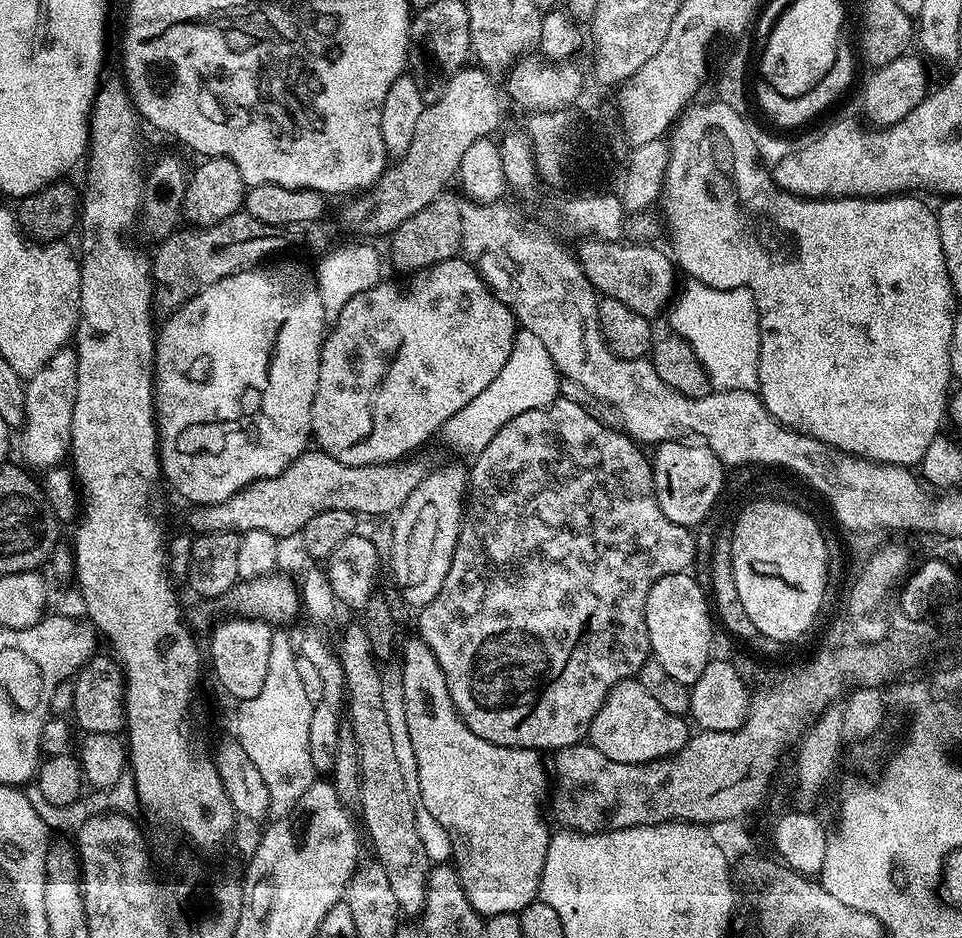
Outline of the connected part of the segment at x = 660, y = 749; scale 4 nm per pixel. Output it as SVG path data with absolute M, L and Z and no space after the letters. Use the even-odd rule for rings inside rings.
M639 679L623 680L618 682L610 691L606 702L598 710L598 714L592 719L592 725L588 731L587 739L593 748L602 750L606 758L623 764L652 764L655 760L667 760L686 746L690 735L689 721L683 715L672 715L658 704L657 699L640 684Z

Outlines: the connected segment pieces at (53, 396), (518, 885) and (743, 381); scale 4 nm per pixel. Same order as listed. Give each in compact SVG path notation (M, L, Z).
M75 347L60 348L58 354L54 354L54 358L50 358L50 362L46 362L46 366L42 366L42 370L38 370L38 374L27 377L24 389L26 390L24 427L19 433L19 436L21 435L20 452L24 455L25 460L23 463L25 465L33 464L33 466L28 466L33 469L40 468L39 470L63 465L72 446L70 442L70 418L74 410L74 394L78 394L78 358Z
M413 638L405 644L403 641L402 654L403 650L404 668L400 672L400 681L406 730L410 730L410 746L414 746L416 759L414 784L418 789L419 807L428 812L430 818L446 830L446 834L450 834L452 860L460 876L462 890L466 890L466 898L470 898L470 906L474 906L482 918L511 912L519 914L537 899L542 866L546 866L550 839L545 808L550 792L550 772L546 760L544 764L540 757L543 755L534 748L507 748L478 738L478 734L474 734L474 730L470 730L458 714L446 686L446 674L442 674L442 666L438 666L438 658L434 658L430 646L426 646L422 639Z
M688 282L682 288L667 313L668 324L672 327L669 329L684 340L691 341L692 352L709 376L713 389L756 392L760 383L760 315L752 291L745 287L727 290L711 288L695 282Z

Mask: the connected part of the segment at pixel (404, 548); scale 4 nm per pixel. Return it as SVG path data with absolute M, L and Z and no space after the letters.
M456 464L440 468L437 472L429 471L394 517L396 529L392 532L392 572L408 604L429 604L438 590L442 590L442 582L454 558L460 522L464 519L468 473L467 467L459 468Z

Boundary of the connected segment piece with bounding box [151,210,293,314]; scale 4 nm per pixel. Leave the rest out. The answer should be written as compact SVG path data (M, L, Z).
M246 211L235 212L209 228L180 232L174 230L155 245L152 262L152 299L155 307L171 314L206 286L214 286L222 278L244 272L271 261L292 244L293 233L287 228L258 222Z

